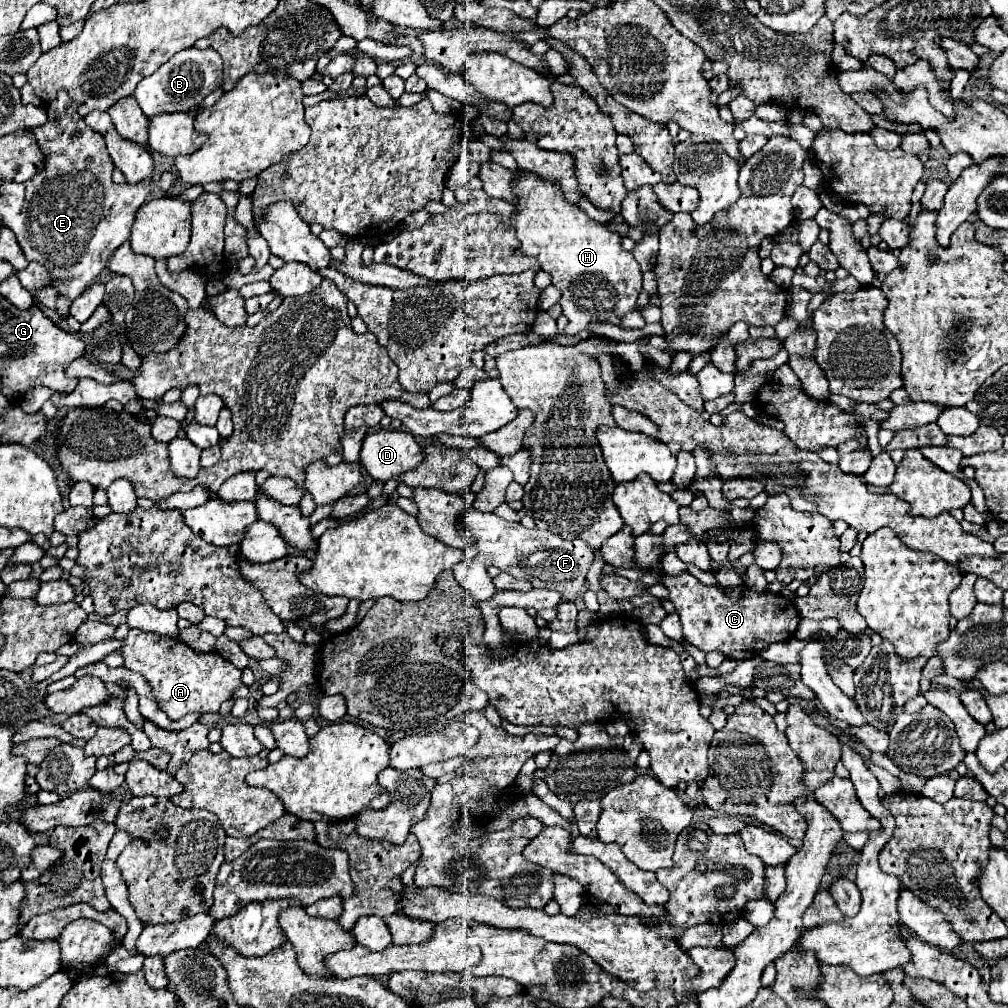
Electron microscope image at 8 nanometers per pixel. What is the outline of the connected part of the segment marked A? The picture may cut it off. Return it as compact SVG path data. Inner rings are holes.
M131 629L123 639L121 653L125 655L125 665L129 671L143 675L159 701L159 707L169 719L177 721L187 713L217 713L219 705L231 699L233 691L241 685L241 669L231 661L223 659L217 651L195 653L183 641L173 637L163 637L157 633L147 633L141 629Z

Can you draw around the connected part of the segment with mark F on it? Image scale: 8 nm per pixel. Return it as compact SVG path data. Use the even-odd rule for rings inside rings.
M473 507L467 509L463 519L463 531L471 531L475 537L475 547L465 551L461 563L453 567L455 579L467 591L489 591L487 565L497 565L497 569L507 571L517 579L529 581L533 587L547 587L561 593L563 601L573 601L583 589L585 575L593 561L593 547L585 541L561 539L551 531L525 529L521 523L511 523L495 513L481 513Z

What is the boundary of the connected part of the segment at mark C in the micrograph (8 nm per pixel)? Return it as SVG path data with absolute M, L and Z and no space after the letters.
M687 571L679 575L661 575L659 583L669 591L669 601L681 615L683 637L705 653L721 651L729 659L751 659L767 645L791 639L799 625L795 603L771 591L755 591L747 585L733 589L703 585Z

